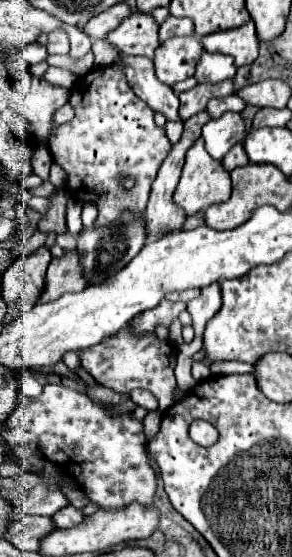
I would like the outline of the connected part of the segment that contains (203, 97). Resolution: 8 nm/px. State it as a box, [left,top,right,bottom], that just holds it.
[179,80,233,122]

